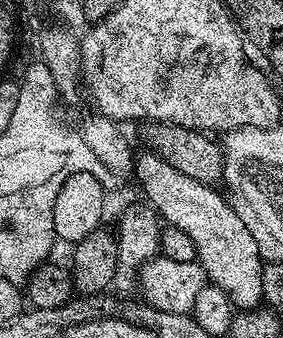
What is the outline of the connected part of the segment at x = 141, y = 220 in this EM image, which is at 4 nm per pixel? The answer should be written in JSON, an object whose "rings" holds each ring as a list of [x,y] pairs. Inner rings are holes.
{"rings":[[[148,205],[129,206],[121,214],[121,223],[115,226],[117,236],[117,268],[118,271],[133,270],[153,258],[141,270],[141,294],[146,306],[153,306],[159,312],[175,312],[188,314],[192,311],[195,299],[207,284],[203,268],[195,262],[182,264],[179,260],[167,260],[158,256],[161,245],[162,223],[158,215]]]}

